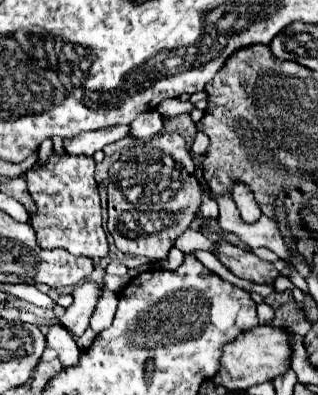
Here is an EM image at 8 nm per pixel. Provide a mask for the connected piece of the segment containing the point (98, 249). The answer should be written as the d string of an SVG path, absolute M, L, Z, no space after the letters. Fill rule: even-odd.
M55 150L45 162L35 162L27 170L25 176L29 194L37 206L37 212L31 214L29 224L35 230L39 248L65 248L75 256L89 256L93 260L107 256L109 244L101 226L101 206L93 170L95 160L91 156L57 154Z

